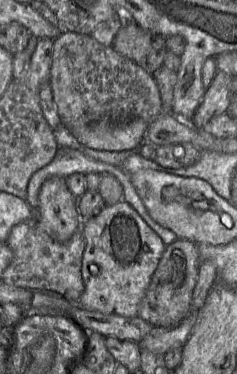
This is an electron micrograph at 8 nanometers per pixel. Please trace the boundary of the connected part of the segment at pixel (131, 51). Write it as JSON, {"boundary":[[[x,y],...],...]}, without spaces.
{"boundary":[[[127,20],[117,33],[112,46],[120,55],[154,74],[164,64],[168,52],[166,38],[141,28],[132,20]]]}

